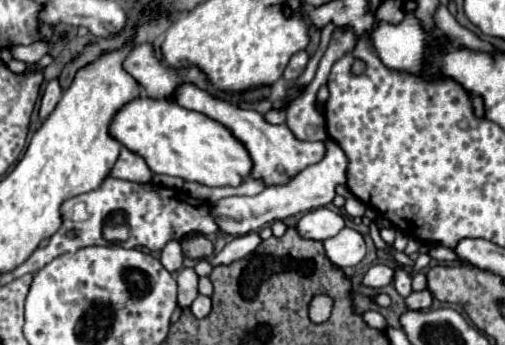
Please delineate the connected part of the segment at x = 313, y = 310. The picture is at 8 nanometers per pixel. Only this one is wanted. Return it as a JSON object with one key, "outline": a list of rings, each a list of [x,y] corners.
{"outline":[[[317,294],[313,296],[311,304],[309,304],[309,318],[315,324],[323,324],[329,320],[331,316],[331,308],[333,308],[333,298],[327,294]]]}

